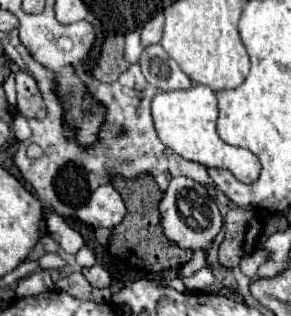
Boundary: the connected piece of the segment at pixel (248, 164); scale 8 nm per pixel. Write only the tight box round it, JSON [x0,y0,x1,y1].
[151,85,261,183]

